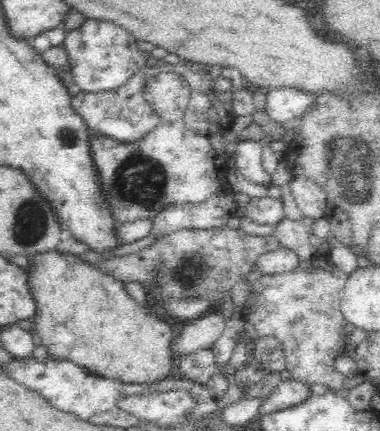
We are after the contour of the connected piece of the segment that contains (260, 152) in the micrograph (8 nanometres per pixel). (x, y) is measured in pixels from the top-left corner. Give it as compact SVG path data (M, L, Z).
M258 137L240 141L236 145L236 155L232 161L232 167L236 167L248 181L254 181L258 185L272 185L270 175L262 167L264 161L264 147Z

